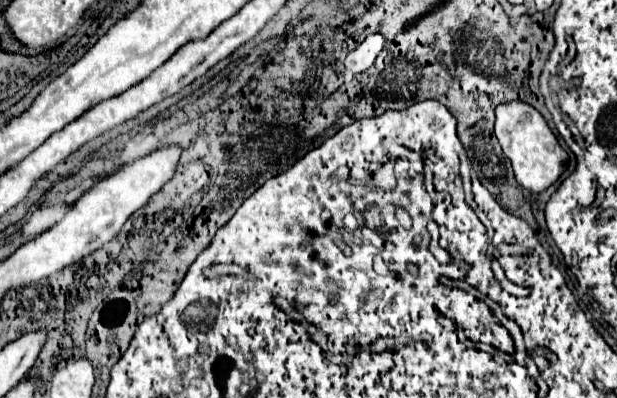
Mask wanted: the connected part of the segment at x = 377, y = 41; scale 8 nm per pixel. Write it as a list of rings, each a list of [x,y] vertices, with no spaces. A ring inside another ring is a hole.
[[[371,34],[371,36],[367,36],[361,44],[357,44],[355,50],[351,50],[349,56],[345,58],[345,68],[347,68],[347,72],[359,74],[359,72],[367,70],[367,68],[373,64],[373,60],[377,58],[377,54],[383,50],[385,42],[387,42],[387,40],[385,40],[385,36],[381,36],[381,34]]]

